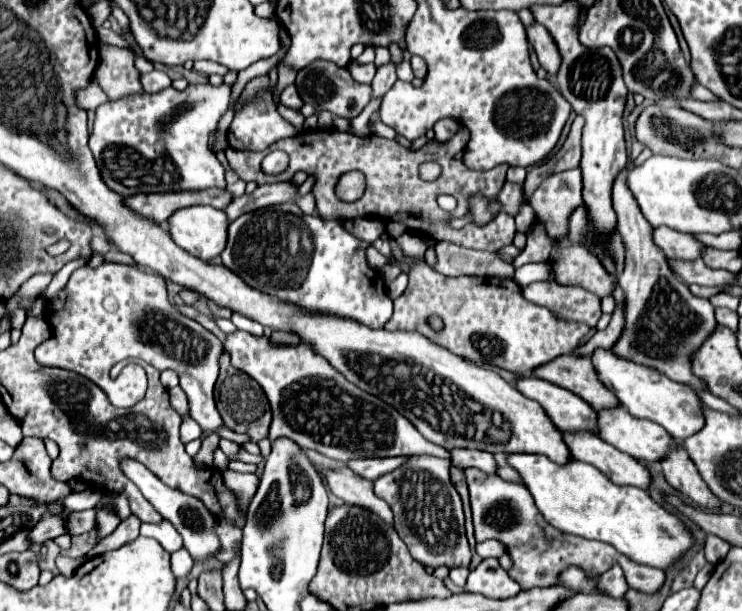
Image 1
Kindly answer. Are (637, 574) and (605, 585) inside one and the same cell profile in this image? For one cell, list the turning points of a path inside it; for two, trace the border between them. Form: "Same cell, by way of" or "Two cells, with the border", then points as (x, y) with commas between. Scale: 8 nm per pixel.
Two cells, with the border (616, 561), (618, 562), (618, 565), (620, 565), (620, 567), (624, 570), (624, 575), (626, 576), (626, 581), (628, 582), (629, 587)

